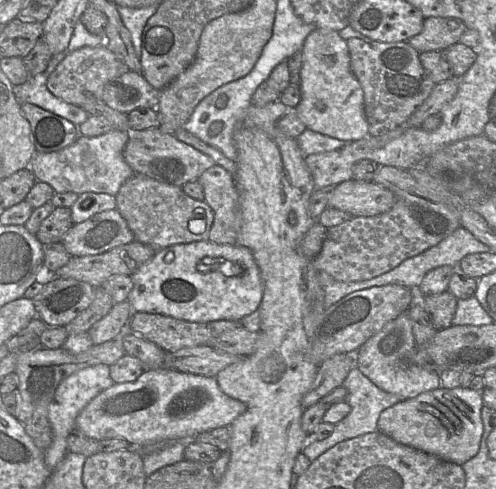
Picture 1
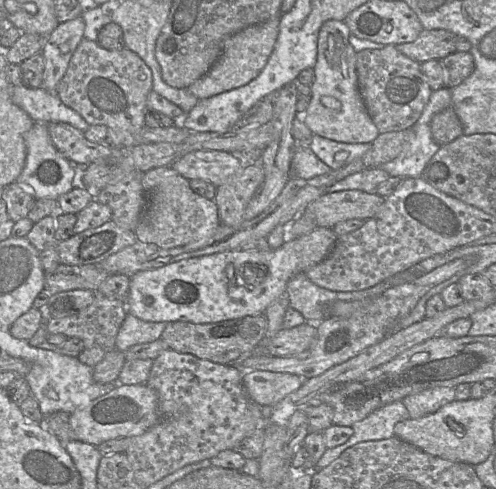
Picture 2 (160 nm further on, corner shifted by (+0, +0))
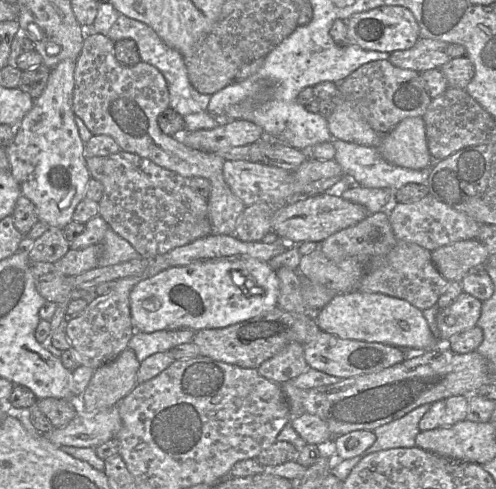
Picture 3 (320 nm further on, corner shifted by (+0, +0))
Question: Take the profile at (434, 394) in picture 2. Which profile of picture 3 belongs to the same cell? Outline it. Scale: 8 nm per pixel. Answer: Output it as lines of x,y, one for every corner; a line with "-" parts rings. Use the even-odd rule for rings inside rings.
451,396
432,403
419,422
420,431
451,426
467,419
469,396

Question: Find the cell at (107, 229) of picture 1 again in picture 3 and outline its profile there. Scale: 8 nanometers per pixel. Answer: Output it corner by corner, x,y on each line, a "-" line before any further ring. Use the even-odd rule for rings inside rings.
94,244
82,250
70,248
61,259
53,263
53,271
66,276
77,276
98,267
101,254
101,244

